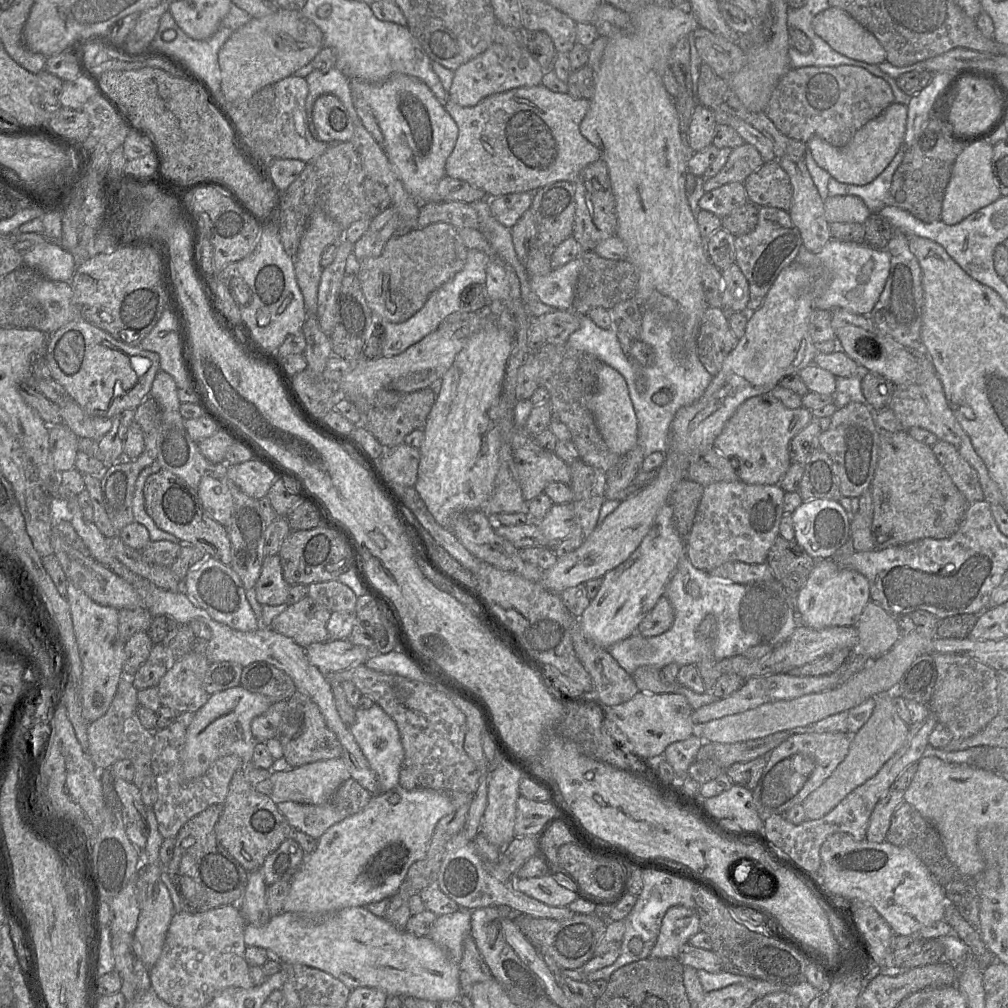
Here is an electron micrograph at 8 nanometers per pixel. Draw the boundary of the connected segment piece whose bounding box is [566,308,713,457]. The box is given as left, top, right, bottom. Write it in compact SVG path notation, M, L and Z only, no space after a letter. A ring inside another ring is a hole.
M643 308L637 340L650 346L653 361L650 365L641 366L636 359L623 352L613 328L600 328L587 315L578 317L579 328L569 336L566 345L595 356L623 376L637 416L638 439L644 456L647 457L657 451L665 452L675 414L680 408L699 400L713 379L698 358L696 342L684 355L676 355L672 348L673 330L669 321L654 309Z

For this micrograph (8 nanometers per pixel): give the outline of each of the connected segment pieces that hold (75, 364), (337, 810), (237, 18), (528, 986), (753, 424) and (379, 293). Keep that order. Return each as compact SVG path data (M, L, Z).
M75 319L48 335L44 358L50 369L51 378L59 383L91 418L112 419L125 410L135 410L150 397L152 383L160 370L160 357L157 353L118 341L106 331L82 319Z
M349 778L341 784L324 804L280 802L278 810L294 830L318 840L331 826L362 810L372 795L356 780Z
M232 3L228 14L223 18L217 31L207 39L195 40L189 37L177 25L170 11L167 10L160 18L157 33L151 43L153 47L151 54L161 55L172 60L206 83L213 90L217 98L220 98L220 95L223 93L221 88L221 72L218 63L218 53L231 34L245 25L251 18L252 17L246 11Z
M483 907L472 910L471 936L492 976L499 982L514 1003L530 1007L538 1000L547 997L541 979L519 958L506 942L501 927L501 915L497 907Z
M767 392L747 399L737 408L714 440L713 448L734 462L739 481L745 484L779 484L791 464L790 440L812 420L809 409L787 408Z
M444 222L391 237L380 256L360 260L357 276L368 306L381 322L407 321L424 306L434 291L462 269L467 250L458 230Z

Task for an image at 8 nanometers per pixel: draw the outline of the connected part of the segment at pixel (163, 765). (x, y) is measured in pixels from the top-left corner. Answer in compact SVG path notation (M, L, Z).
M179 721L154 731L154 748L151 765L156 780L157 799L153 805L161 836L175 838L183 825L195 815L214 804L223 804L234 773L244 768L244 762L236 755L217 759L200 777L186 779L183 775L180 752L186 738L186 728Z

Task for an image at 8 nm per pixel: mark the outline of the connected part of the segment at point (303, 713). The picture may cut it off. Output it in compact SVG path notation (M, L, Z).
M299 690L289 697L283 712L276 738L280 741L287 763L296 768L305 764L335 759L342 756L342 746L328 728L318 705Z

